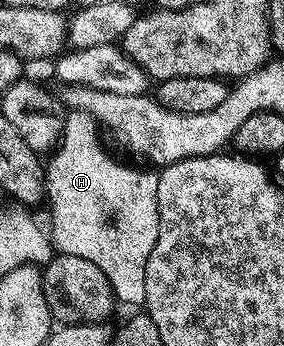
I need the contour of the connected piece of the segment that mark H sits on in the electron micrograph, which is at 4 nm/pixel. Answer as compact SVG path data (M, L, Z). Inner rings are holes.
M74 108L65 115L65 130L62 131L60 145L53 151L54 159L47 161L44 166L45 197L48 202L50 198L48 234L57 253L80 256L96 264L96 268L104 272L115 299L121 305L123 302L126 306L134 306L130 308L142 308L146 304L144 276L148 256L152 256L152 248L158 239L158 174L133 170L130 166L113 162L98 143L98 130L98 119L84 109Z

